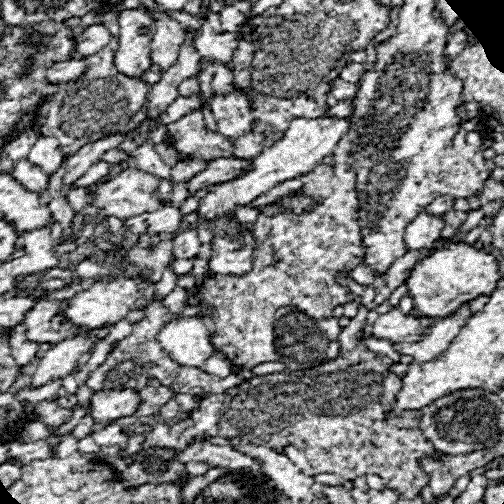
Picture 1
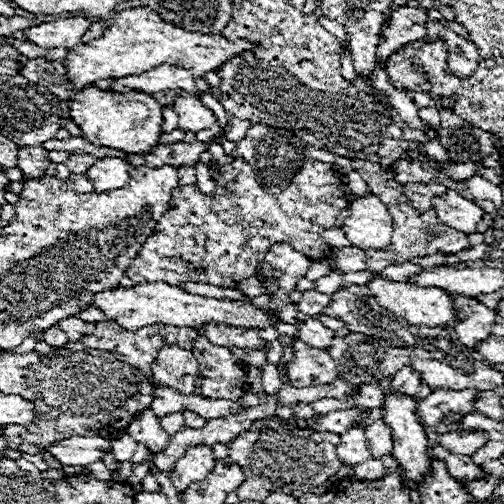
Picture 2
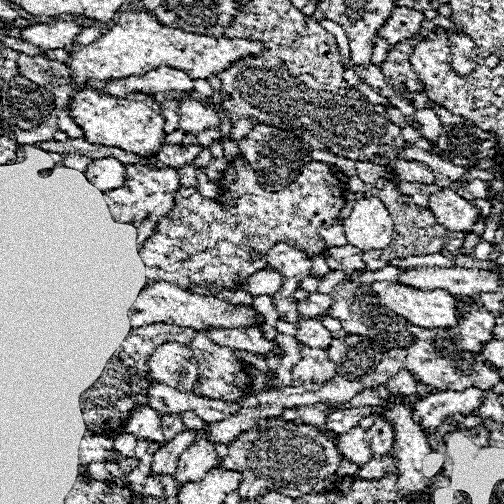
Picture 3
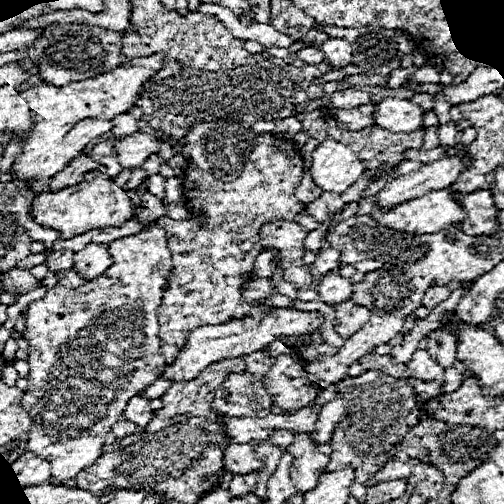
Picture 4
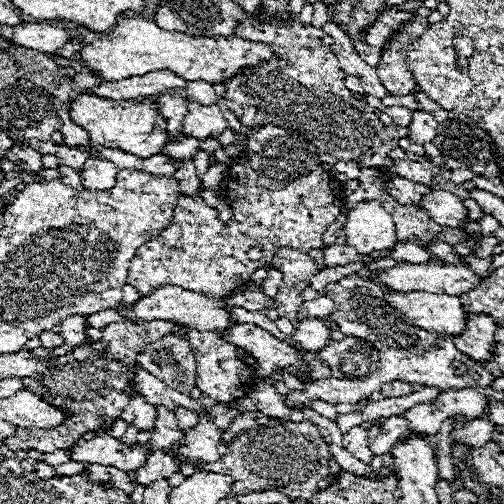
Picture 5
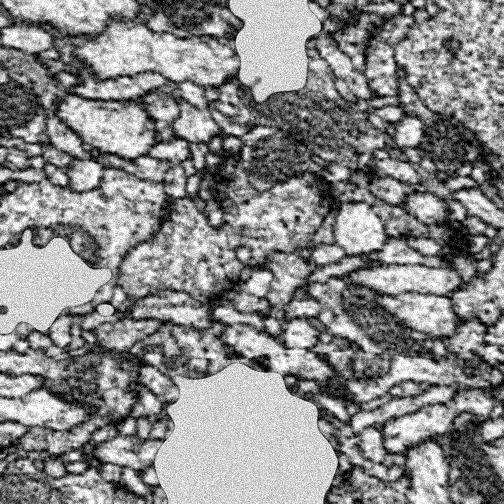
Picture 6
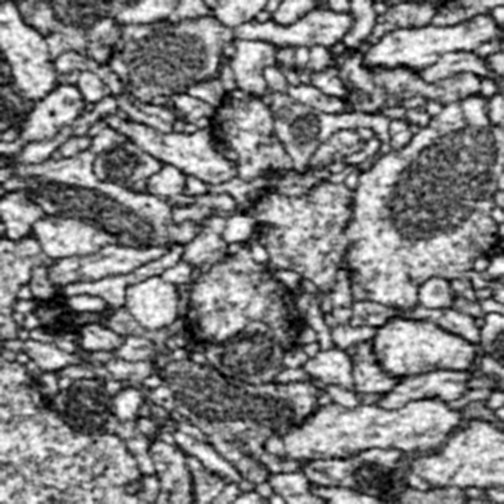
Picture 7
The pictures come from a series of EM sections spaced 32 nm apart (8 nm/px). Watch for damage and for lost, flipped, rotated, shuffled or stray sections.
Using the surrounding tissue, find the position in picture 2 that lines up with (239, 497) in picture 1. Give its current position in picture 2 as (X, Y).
(416, 64)

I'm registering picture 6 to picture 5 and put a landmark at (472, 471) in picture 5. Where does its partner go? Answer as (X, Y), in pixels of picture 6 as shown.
(484, 471)

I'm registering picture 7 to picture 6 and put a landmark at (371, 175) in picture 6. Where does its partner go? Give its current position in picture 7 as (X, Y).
(152, 359)

